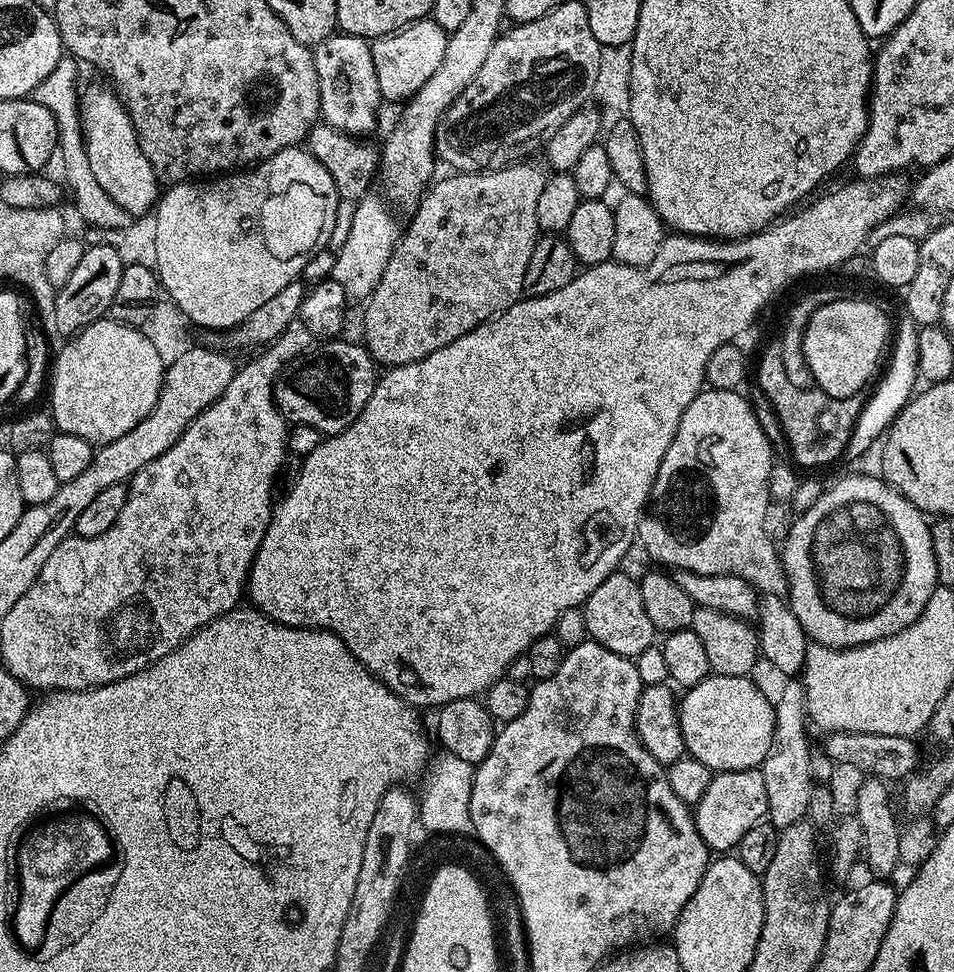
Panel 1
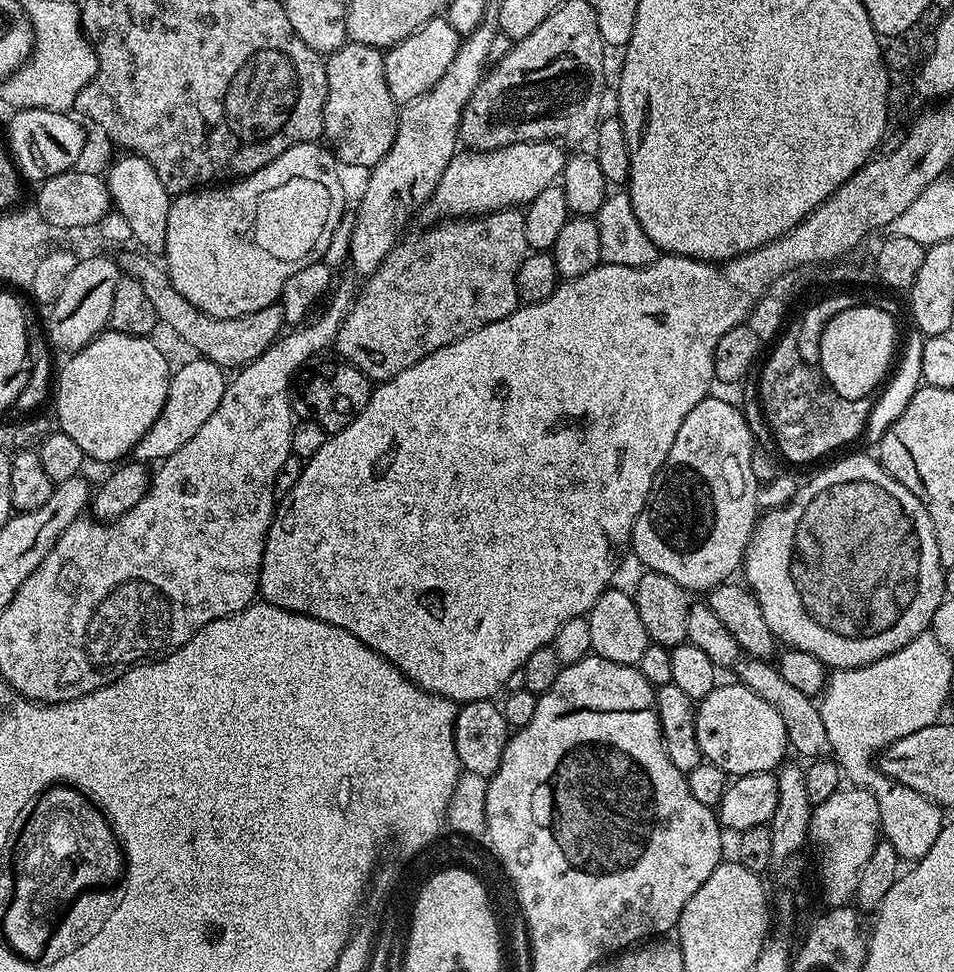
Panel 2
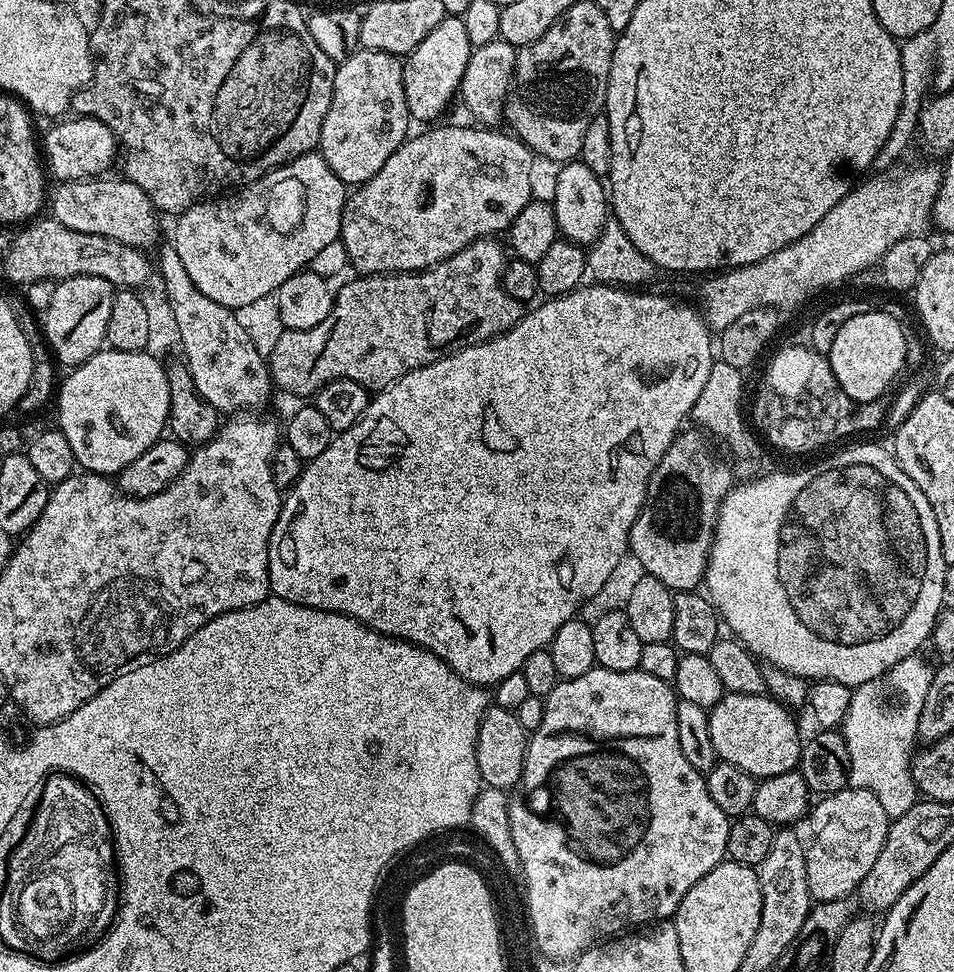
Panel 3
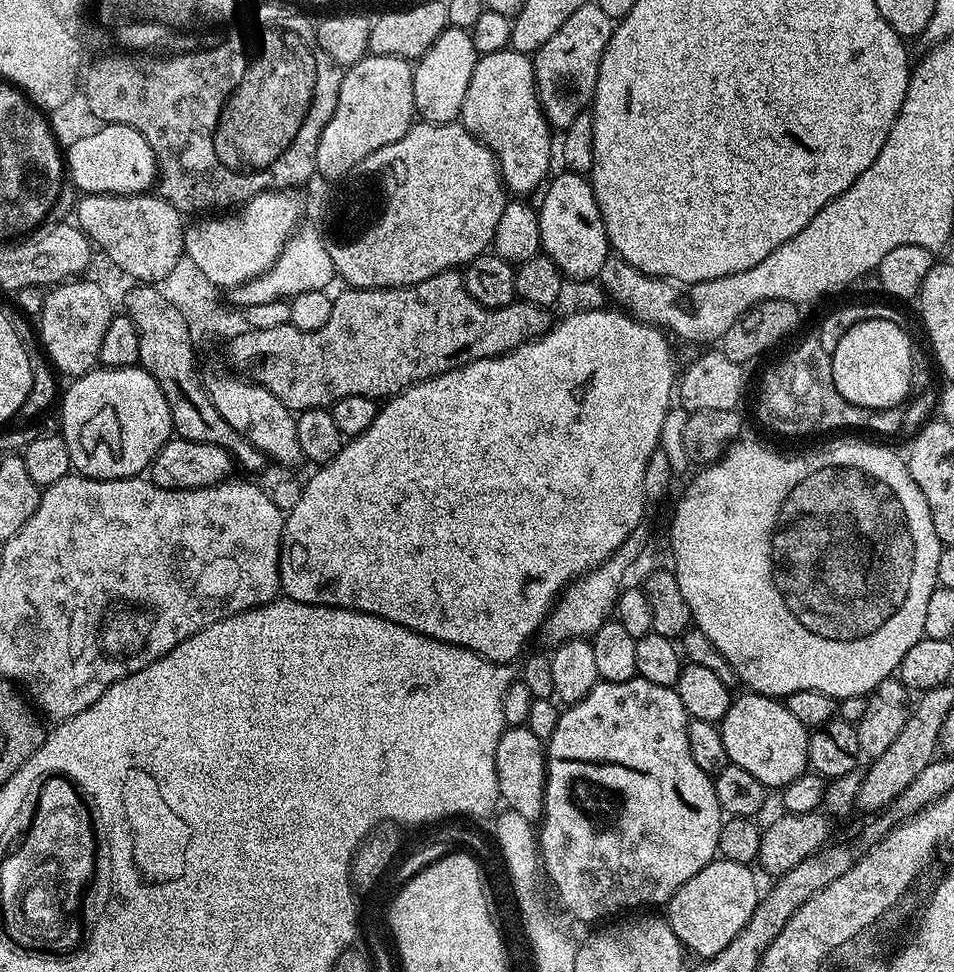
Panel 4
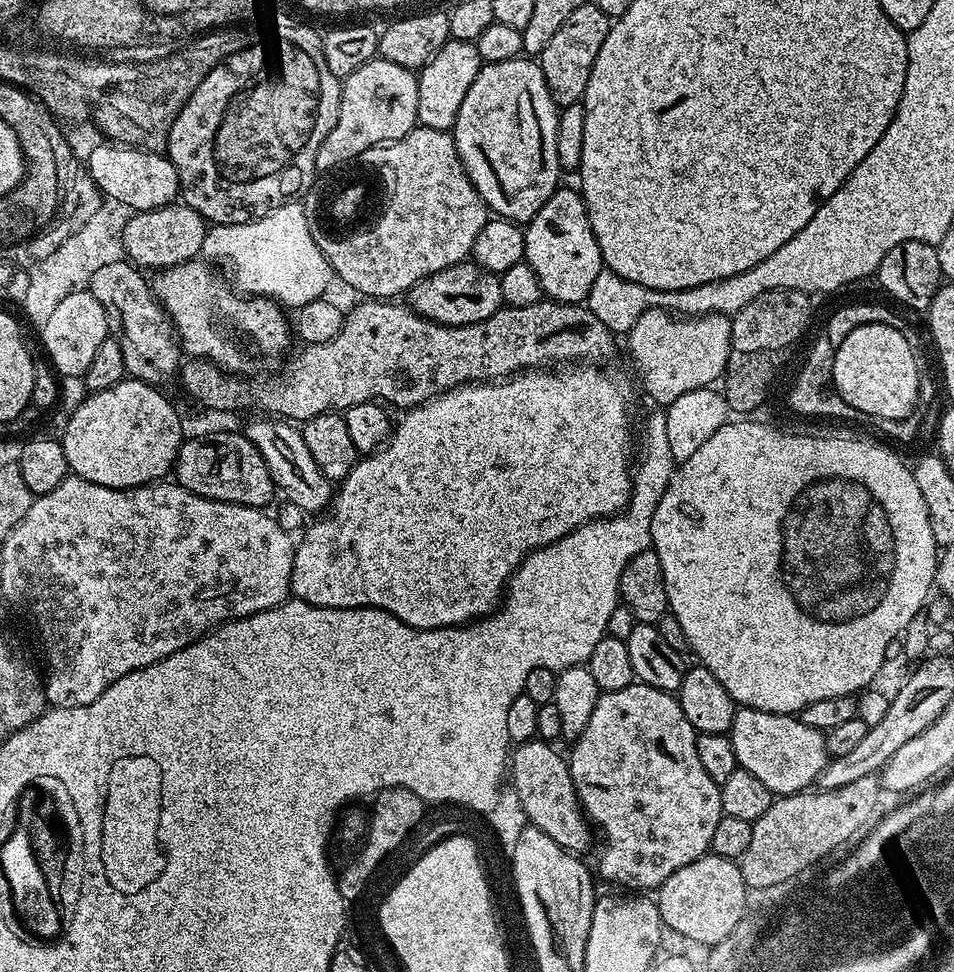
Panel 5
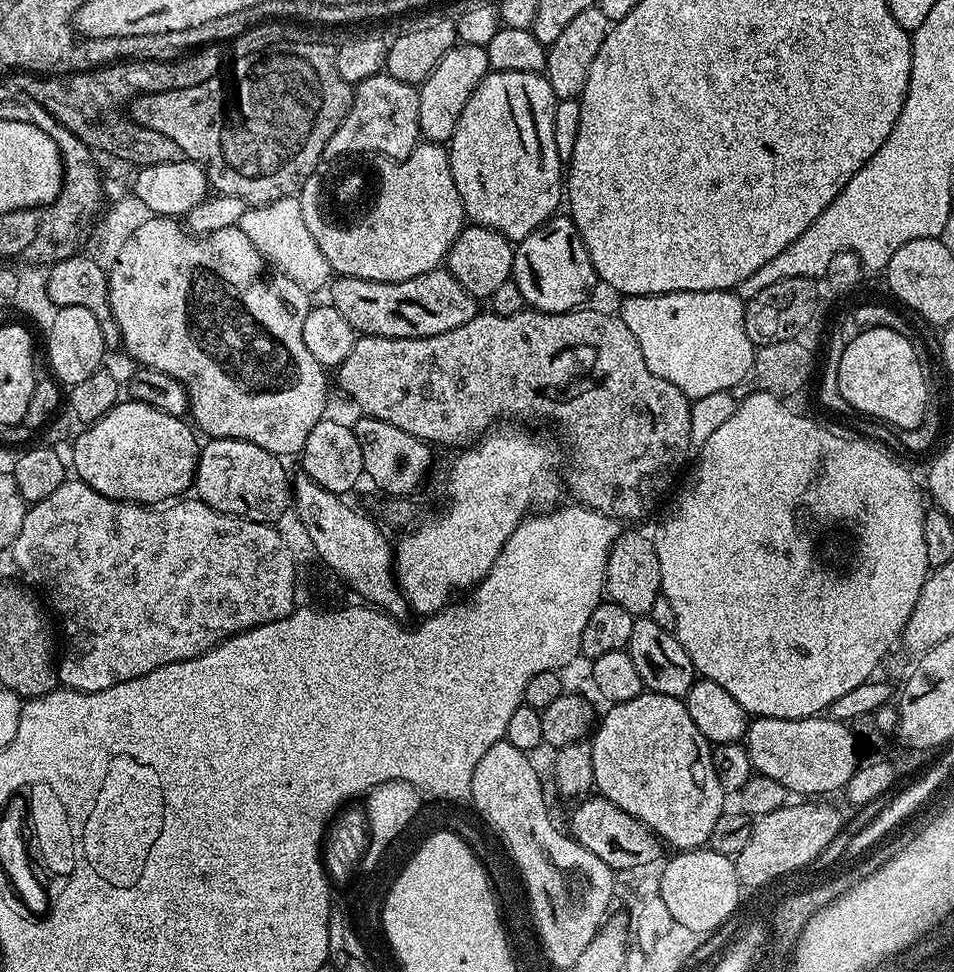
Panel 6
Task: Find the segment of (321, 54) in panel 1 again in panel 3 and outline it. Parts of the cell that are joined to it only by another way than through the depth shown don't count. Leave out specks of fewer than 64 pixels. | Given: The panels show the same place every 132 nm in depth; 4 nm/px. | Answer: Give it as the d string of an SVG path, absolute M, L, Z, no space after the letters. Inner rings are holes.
M357 50L352 53L350 58L339 61L336 73L334 74L334 86L332 87L332 101L330 102L330 110L326 110L326 118L322 122L322 134L318 145L319 155L324 157L326 166L330 166L330 170L334 170L336 177L341 180L345 186L363 186L368 183L370 178L374 178L374 174L378 174L378 170L382 170L382 166L386 166L386 158L390 158L390 154L394 154L394 150L398 150L398 146L403 144L410 135L410 117L408 115L408 107L406 106L406 90L402 86L402 78L404 77L404 66L401 57L391 56L385 52L369 52L367 50Z

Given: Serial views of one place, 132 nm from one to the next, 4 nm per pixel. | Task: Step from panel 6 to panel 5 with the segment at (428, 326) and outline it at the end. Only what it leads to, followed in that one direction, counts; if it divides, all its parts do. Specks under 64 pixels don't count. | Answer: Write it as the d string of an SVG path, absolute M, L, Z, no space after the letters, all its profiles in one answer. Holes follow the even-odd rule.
M475 262L455 264L446 270L438 270L438 274L427 276L422 282L415 284L406 293L407 307L439 324L458 326L489 320L504 304L502 286L497 273L480 267Z

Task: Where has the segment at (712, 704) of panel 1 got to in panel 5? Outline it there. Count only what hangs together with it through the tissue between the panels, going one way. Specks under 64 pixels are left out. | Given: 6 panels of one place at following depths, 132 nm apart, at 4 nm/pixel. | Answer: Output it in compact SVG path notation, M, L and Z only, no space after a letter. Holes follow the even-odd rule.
M740 708L730 735L737 765L750 770L750 774L760 779L777 797L811 789L830 759L824 733L806 726L792 714L783 716L777 712Z

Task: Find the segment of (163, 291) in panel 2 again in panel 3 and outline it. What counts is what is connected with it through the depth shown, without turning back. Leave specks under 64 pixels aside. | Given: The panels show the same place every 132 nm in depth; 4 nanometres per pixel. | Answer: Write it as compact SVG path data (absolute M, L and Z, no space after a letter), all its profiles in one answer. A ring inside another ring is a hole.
M53 218L39 220L19 229L21 232L13 238L4 256L4 272L14 283L27 286L39 280L59 282L71 276L93 276L108 280L120 290L140 290L153 279L153 261L151 264L144 257L145 253L134 245L124 245L114 238L98 234L70 230Z

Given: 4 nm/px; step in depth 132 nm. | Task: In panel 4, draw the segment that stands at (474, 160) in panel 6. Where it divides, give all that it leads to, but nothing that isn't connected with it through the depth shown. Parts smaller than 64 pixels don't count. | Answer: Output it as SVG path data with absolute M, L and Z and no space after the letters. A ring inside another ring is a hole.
M511 50L480 56L474 66L474 74L470 74L470 86L466 86L466 102L462 102L460 111L460 120L465 130L479 138L496 155L504 187L512 194L532 192L536 187L539 189L549 179L548 167L552 164L552 156L554 160L554 132L540 108L540 99L536 96L536 71L532 68L532 61L531 55Z

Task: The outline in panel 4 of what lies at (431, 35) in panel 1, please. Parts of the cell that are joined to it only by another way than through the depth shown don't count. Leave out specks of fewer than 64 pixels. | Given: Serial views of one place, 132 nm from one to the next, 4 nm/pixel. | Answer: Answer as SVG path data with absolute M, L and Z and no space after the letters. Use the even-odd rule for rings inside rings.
M449 26L434 38L430 50L415 61L412 69L416 116L423 123L451 124L460 120L462 102L466 102L466 86L470 86L470 74L474 74L477 59L469 29Z

